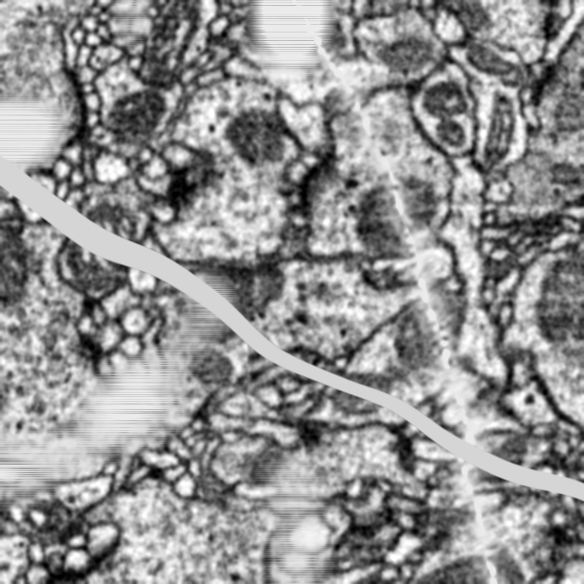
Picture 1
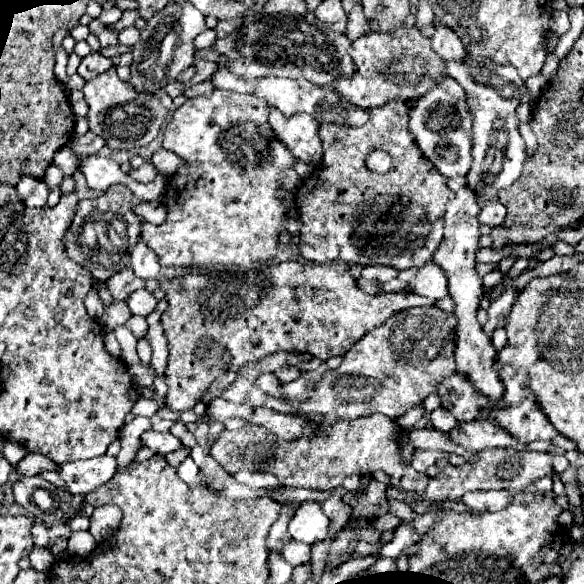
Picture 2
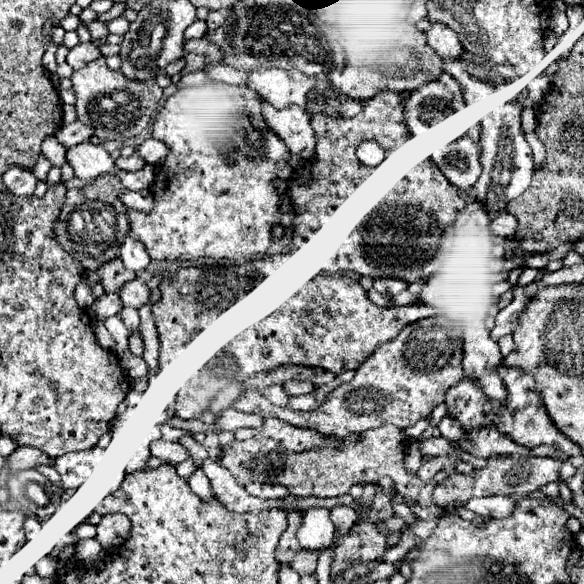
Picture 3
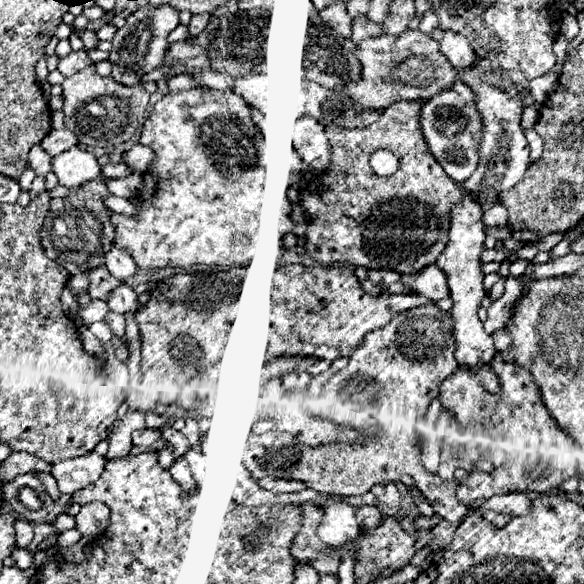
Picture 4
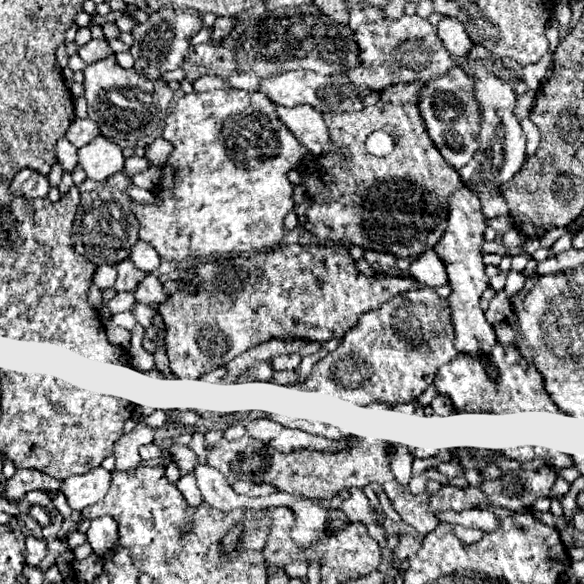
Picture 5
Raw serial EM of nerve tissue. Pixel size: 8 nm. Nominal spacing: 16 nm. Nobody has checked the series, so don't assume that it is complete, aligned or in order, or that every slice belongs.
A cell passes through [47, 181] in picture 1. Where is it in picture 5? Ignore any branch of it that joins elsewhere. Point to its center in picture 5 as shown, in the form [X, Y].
[26, 183]

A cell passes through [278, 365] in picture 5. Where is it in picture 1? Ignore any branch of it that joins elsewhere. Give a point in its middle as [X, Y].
[288, 385]

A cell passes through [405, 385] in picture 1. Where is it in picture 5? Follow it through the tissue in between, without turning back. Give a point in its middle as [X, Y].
[392, 356]

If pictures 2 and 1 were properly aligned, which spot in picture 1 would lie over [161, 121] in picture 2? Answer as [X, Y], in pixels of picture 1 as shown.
[172, 112]

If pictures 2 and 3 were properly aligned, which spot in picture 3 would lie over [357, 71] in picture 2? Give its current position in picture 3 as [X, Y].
[347, 61]

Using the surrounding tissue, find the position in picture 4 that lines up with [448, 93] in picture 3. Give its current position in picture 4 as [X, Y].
[460, 100]

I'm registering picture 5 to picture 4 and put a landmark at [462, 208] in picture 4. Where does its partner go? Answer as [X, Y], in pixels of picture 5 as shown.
[459, 195]

